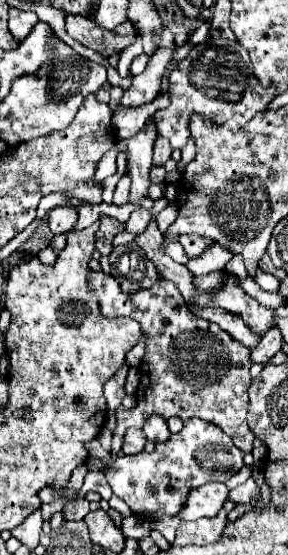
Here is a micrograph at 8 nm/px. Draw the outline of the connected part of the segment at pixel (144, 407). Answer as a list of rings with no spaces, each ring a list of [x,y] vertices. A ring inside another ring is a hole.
[[[89,270],[87,282],[103,316],[129,316],[141,324],[143,332],[147,332],[147,350],[141,362],[141,384],[135,394],[137,404],[131,409],[122,410],[119,406],[115,410],[117,428],[113,430],[111,454],[117,456],[121,450],[123,434],[129,426],[143,426],[153,414],[163,418],[179,416],[181,420],[201,418],[227,432],[241,452],[251,452],[255,436],[245,422],[249,406],[247,388],[251,384],[251,350],[217,324],[193,316],[177,286],[169,280],[157,280],[151,288],[129,294],[121,292],[117,280],[101,270]]]

